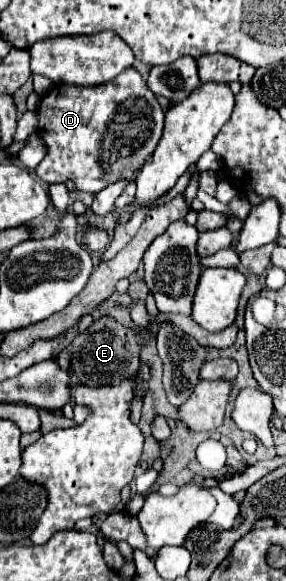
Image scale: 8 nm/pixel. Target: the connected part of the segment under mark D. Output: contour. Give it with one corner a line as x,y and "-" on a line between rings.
129,67
113,81
95,87
55,85
49,93
41,97
41,103
37,107
37,117
39,117
37,133
39,137
43,137
47,145
47,155
35,169
35,173
47,183
63,183
71,179
79,191
97,193
113,181
129,179
147,161
147,157
151,157
163,133
165,113
155,93
147,89
147,83
143,81
141,73

